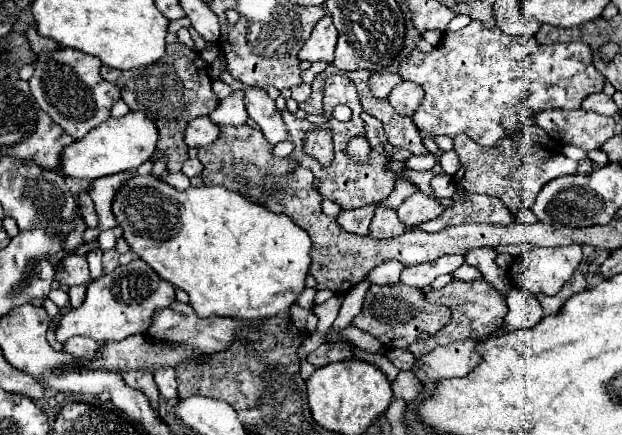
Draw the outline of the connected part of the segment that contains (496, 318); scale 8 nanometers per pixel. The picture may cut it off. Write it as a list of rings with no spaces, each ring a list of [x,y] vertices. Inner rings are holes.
[[[478,278],[474,282],[462,282],[462,280],[452,280],[448,286],[440,288],[440,290],[430,290],[426,294],[426,300],[436,302],[436,304],[444,304],[452,310],[452,320],[450,324],[436,332],[434,336],[428,336],[428,340],[422,342],[414,342],[408,346],[408,350],[414,356],[422,356],[428,354],[430,350],[434,350],[436,346],[444,346],[450,342],[458,342],[458,340],[466,340],[466,338],[488,338],[492,336],[502,324],[504,324],[504,316],[508,312],[504,294],[498,292],[490,282],[486,282],[484,278]]]

